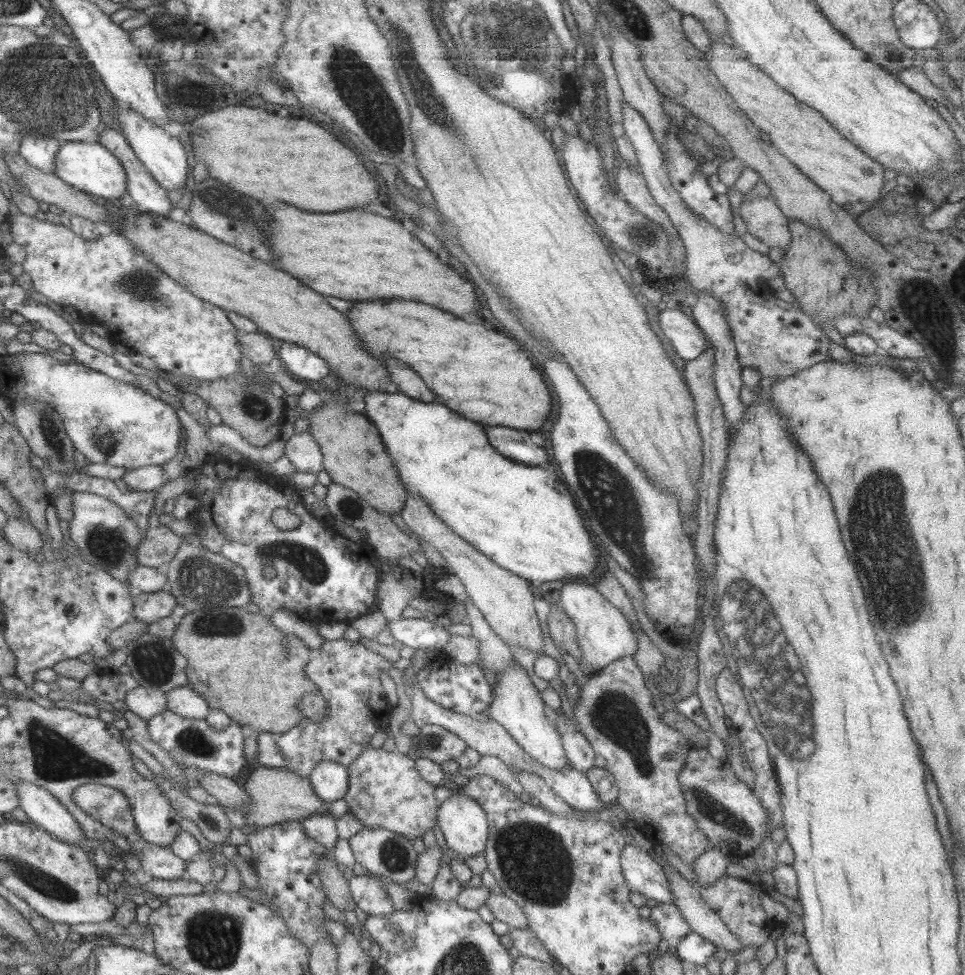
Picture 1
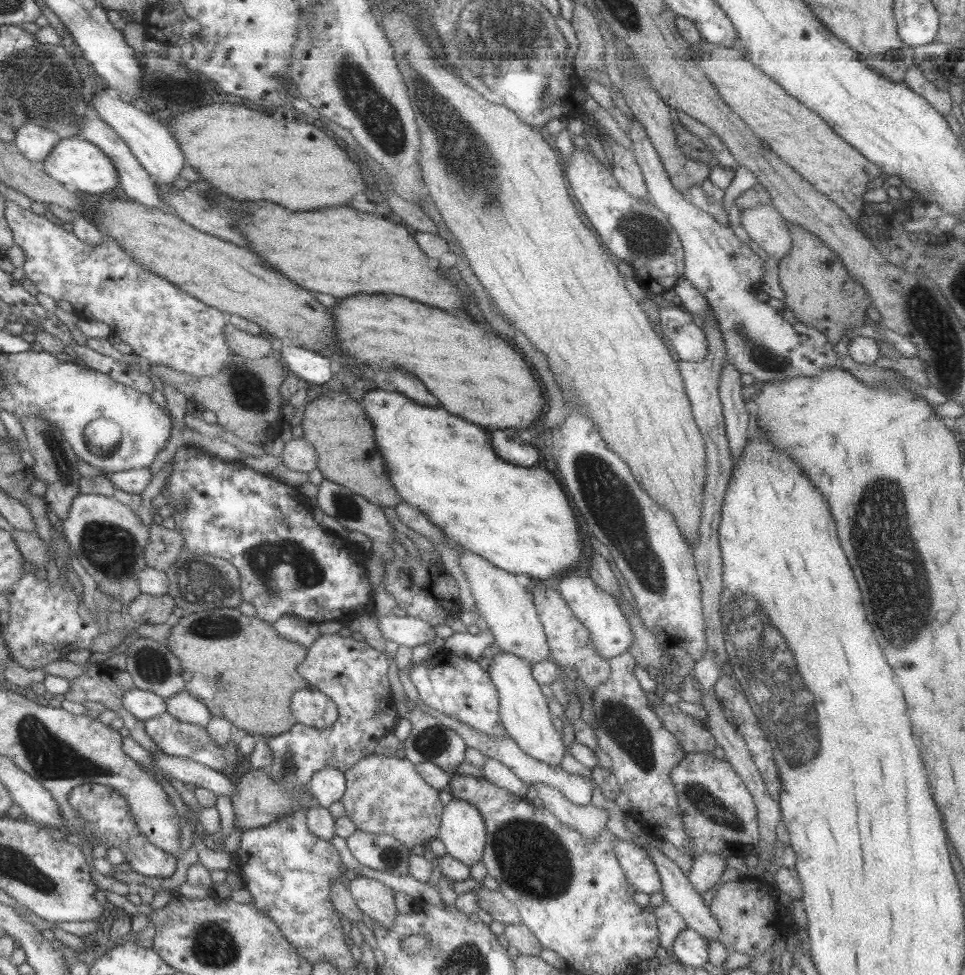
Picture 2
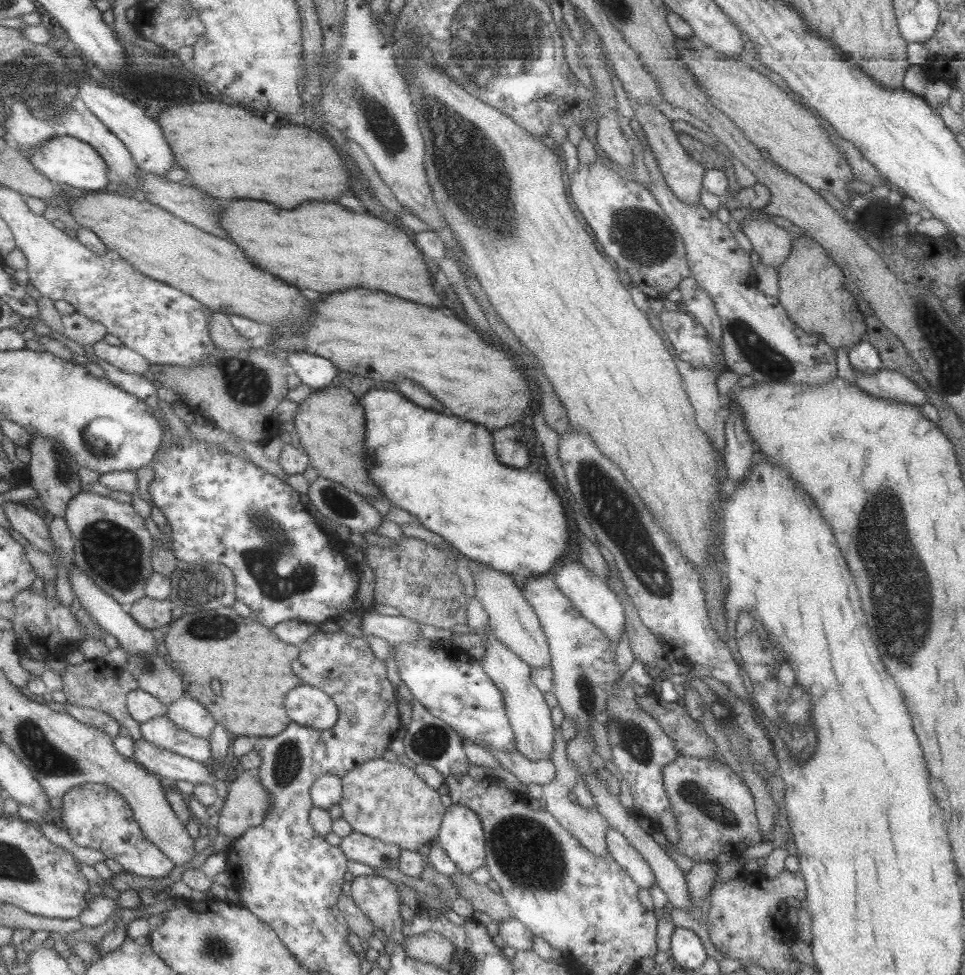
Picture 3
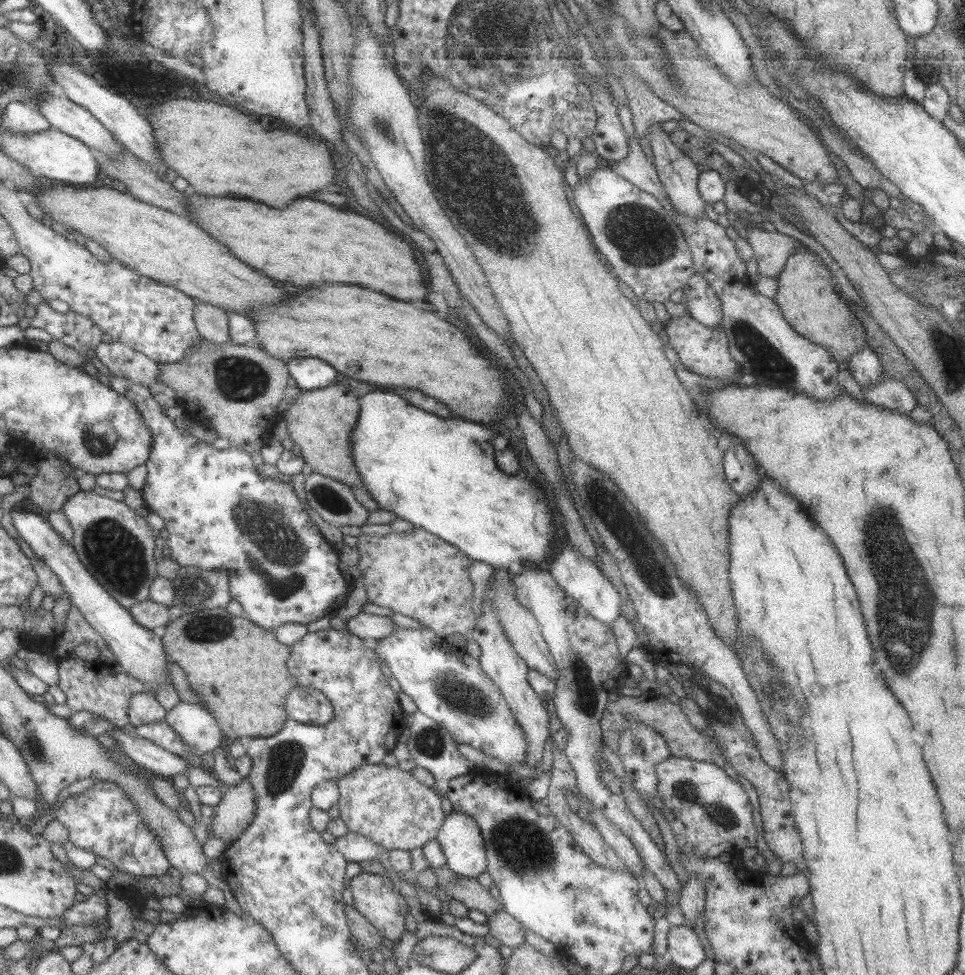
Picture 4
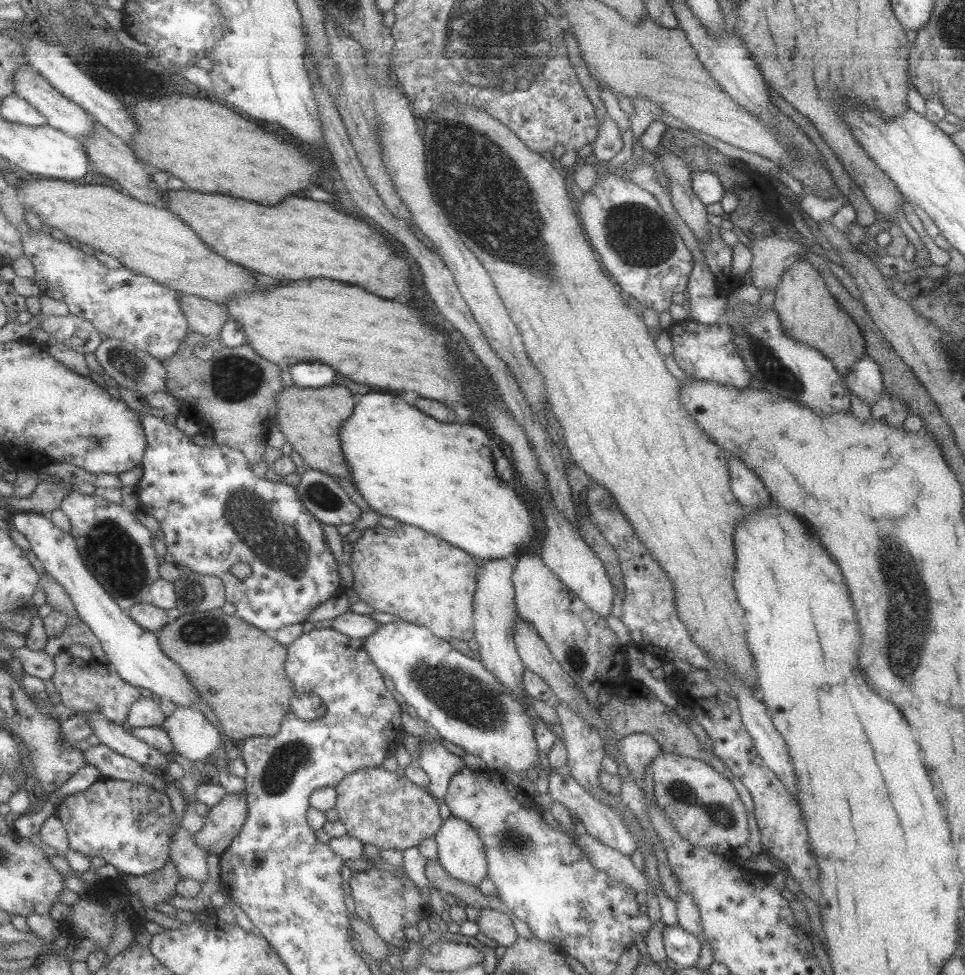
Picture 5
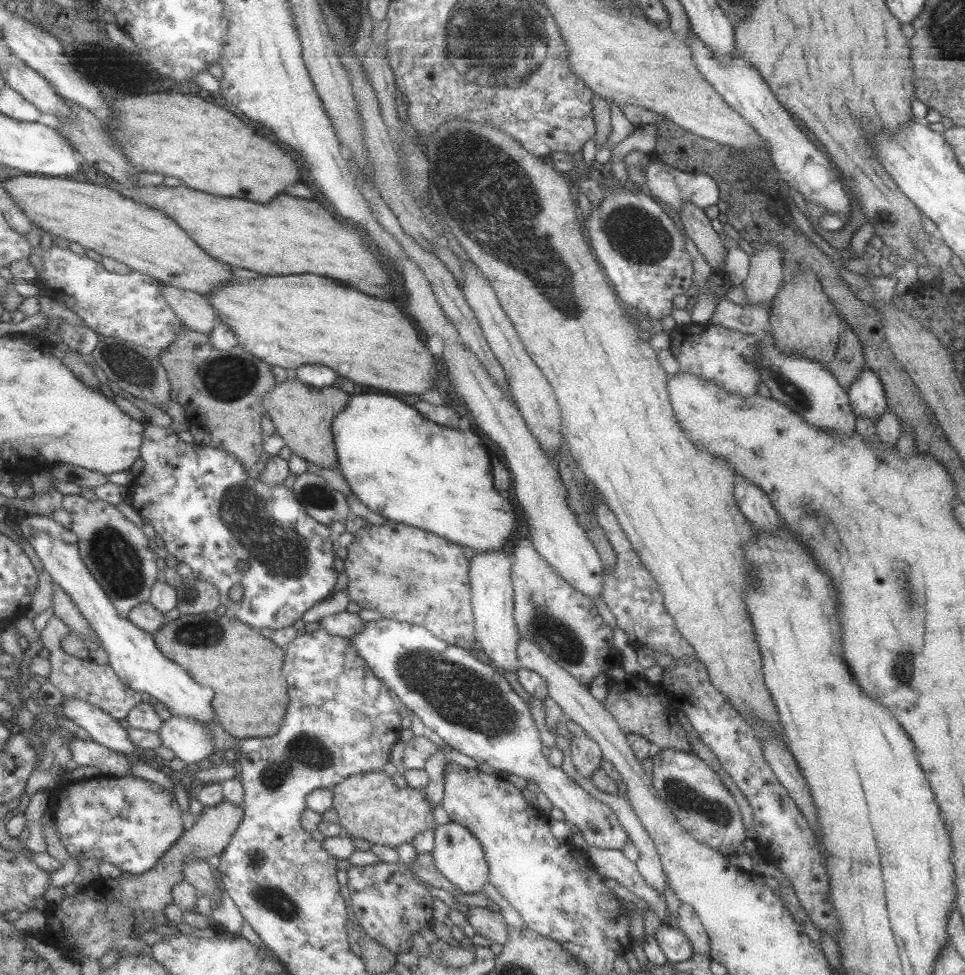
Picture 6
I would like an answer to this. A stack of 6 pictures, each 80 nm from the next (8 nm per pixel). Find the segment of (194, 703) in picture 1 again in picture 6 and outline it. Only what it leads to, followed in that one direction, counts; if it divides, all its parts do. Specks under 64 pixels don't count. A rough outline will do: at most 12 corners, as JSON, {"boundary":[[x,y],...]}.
{"boundary":[[170,716],[157,735],[185,764],[216,753],[211,730]]}

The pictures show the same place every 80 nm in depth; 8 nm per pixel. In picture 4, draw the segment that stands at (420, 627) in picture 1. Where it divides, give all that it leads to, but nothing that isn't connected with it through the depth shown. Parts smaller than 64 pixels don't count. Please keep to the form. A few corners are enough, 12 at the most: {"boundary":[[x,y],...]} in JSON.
{"boundary":[[364,612],[345,620],[349,634],[369,642],[397,627],[387,616]]}

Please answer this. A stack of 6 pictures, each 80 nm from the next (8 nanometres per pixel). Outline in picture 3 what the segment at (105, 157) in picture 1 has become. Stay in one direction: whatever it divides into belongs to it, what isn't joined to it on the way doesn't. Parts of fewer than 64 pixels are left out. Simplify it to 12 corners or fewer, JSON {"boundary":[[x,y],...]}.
{"boundary":[[58,133],[27,151],[61,186],[104,190],[100,153]]}

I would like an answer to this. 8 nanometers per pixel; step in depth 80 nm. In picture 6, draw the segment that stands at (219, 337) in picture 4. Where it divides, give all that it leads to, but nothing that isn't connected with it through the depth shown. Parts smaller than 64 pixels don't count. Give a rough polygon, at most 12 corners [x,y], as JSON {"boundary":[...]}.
{"boundary":[[158,283],[183,326],[207,335],[220,322],[203,294]]}

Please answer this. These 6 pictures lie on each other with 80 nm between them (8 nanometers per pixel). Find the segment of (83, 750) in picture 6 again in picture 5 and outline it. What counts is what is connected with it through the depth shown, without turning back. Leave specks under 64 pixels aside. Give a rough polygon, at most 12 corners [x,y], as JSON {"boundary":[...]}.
{"boundary":[[88,746],[84,760],[102,778],[145,783],[165,795],[165,777],[113,752]]}

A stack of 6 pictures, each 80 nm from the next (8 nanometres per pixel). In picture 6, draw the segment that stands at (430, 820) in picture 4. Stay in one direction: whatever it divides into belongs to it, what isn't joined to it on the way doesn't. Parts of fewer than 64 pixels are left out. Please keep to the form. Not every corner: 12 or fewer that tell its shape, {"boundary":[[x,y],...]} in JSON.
{"boundary":[[382,771],[330,791],[347,835],[395,848],[437,826],[422,791]]}

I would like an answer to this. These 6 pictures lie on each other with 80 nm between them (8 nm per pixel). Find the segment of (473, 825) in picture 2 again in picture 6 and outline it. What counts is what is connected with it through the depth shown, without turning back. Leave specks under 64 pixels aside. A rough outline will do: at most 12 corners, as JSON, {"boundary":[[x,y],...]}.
{"boundary":[[449,821],[434,828],[434,867],[456,893],[480,892],[480,842]]}

